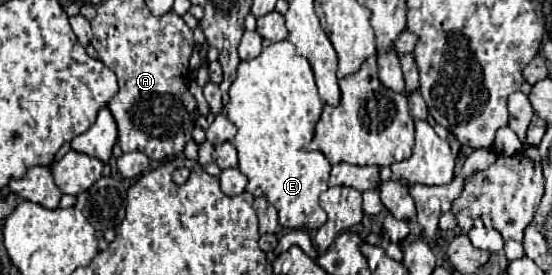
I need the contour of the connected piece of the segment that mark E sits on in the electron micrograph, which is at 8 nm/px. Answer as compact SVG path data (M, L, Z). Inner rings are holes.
M290 41L272 43L264 47L260 57L242 61L238 65L236 79L228 95L230 95L230 101L226 103L226 115L238 127L238 133L232 143L238 151L240 171L248 177L246 191L252 193L254 197L264 197L268 203L272 203L278 209L282 227L288 227L288 229L304 227L304 231L320 229L326 223L326 213L318 203L318 197L328 189L330 163L318 151L304 151L304 147L314 137L314 127L324 107L324 101L318 95L318 87L314 83L314 75L308 59L298 55Z

